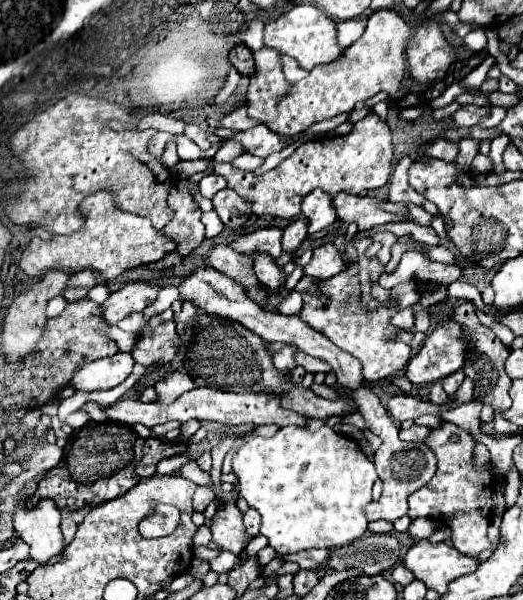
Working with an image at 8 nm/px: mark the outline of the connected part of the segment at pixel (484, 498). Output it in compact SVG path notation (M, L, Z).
M442 421L440 427L432 429L424 443L434 451L438 469L436 475L408 497L408 517L416 519L418 515L434 515L430 519L442 521L450 527L450 539L454 547L462 555L480 555L484 549L490 547L490 541L486 537L488 525L490 525L490 511L492 511L492 485L494 475L488 465L476 465L474 463L474 447L476 439L466 431L452 423Z

